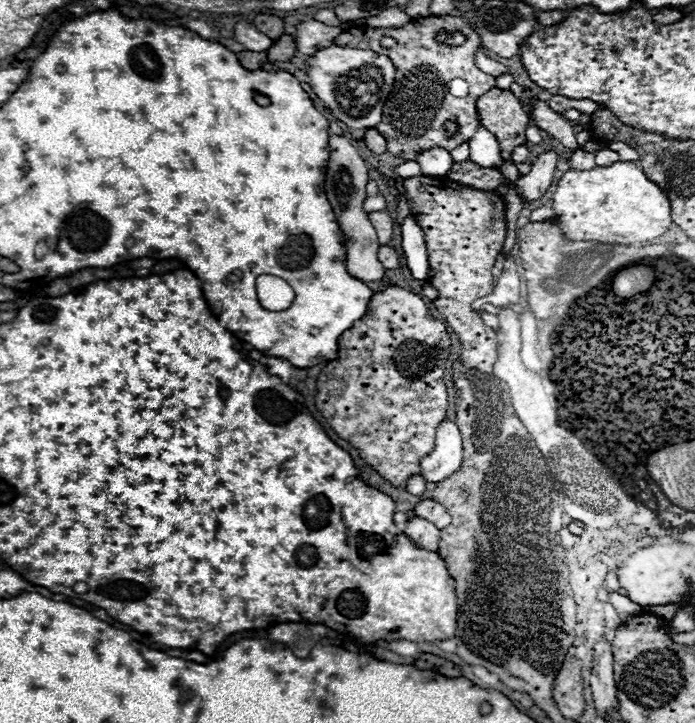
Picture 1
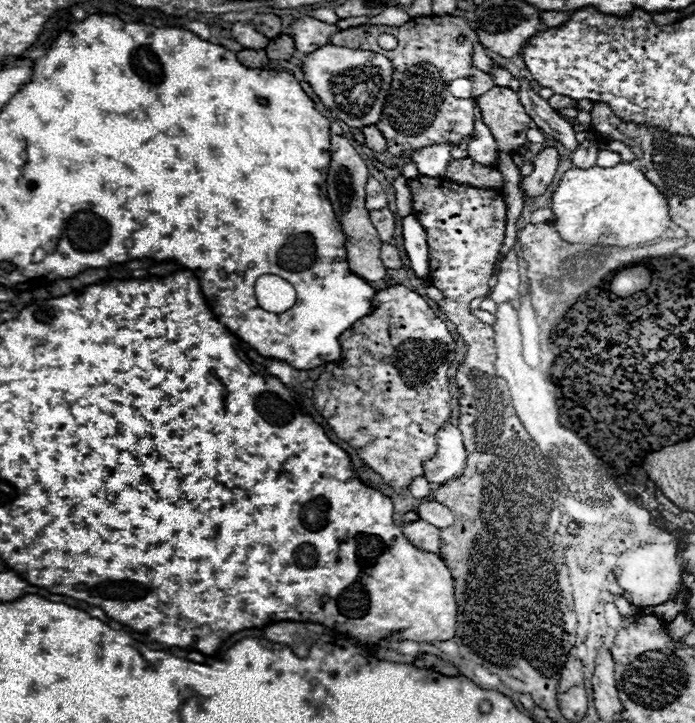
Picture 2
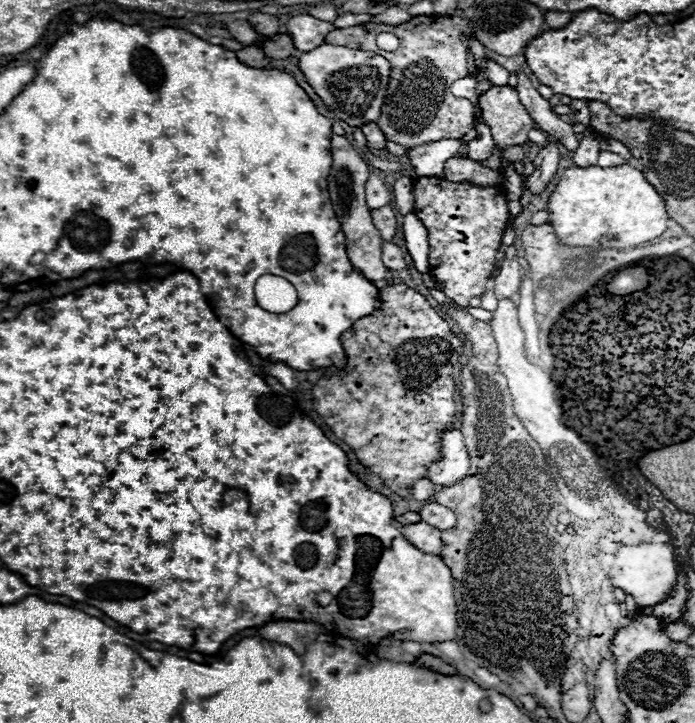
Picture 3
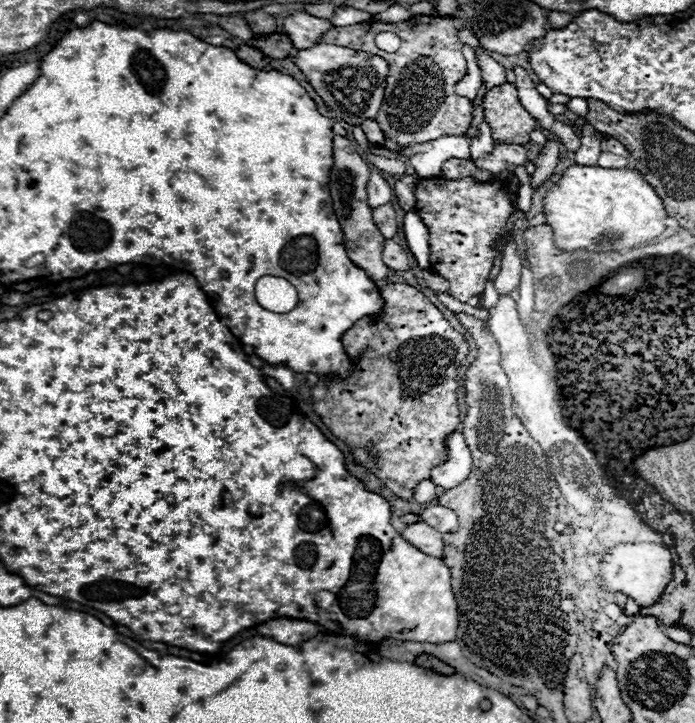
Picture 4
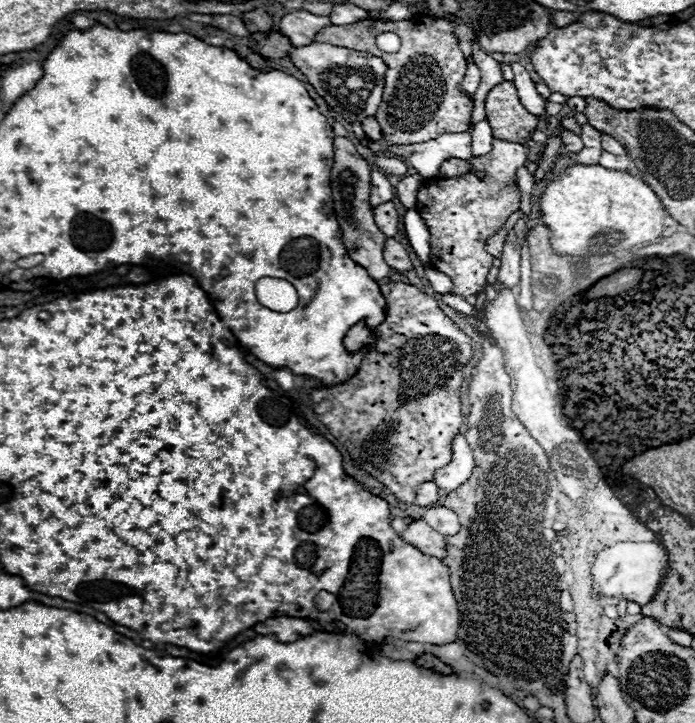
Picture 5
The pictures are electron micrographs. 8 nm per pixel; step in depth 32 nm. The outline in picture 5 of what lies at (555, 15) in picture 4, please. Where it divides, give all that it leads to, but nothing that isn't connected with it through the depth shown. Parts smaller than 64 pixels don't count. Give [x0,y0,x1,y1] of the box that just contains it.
[552,12,578,28]

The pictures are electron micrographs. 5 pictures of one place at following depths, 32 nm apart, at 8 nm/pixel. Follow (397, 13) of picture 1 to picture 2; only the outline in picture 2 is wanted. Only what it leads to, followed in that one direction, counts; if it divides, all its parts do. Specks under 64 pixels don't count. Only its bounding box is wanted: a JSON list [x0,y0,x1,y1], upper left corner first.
[370,6,410,26]

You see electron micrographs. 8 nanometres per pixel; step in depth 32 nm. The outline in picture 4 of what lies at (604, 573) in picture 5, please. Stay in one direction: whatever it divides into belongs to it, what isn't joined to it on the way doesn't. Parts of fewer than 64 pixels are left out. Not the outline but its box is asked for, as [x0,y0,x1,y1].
[598,542,672,606]

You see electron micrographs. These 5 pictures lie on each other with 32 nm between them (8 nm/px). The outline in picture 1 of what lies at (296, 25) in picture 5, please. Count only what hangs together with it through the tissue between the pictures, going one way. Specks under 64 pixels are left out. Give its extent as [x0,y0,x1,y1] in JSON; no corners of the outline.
[296,20,342,58]

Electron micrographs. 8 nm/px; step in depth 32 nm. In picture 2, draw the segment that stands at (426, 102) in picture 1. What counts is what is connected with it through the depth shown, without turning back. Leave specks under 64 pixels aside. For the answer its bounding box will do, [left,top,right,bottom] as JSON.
[330,16,494,150]

